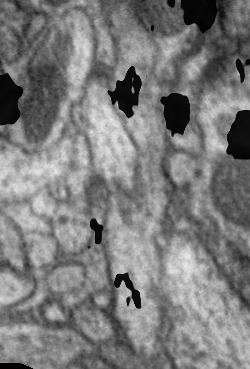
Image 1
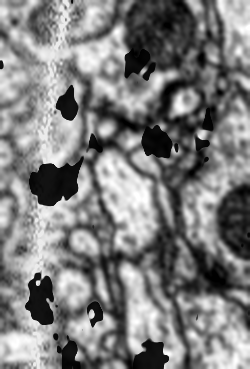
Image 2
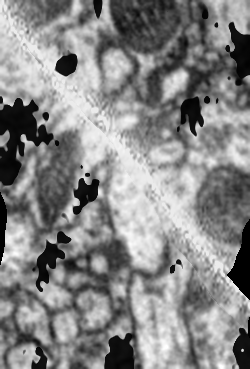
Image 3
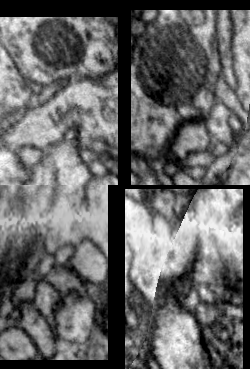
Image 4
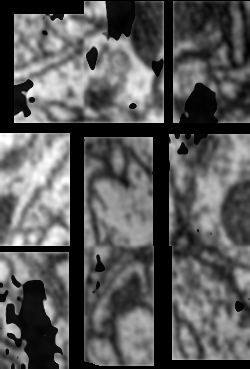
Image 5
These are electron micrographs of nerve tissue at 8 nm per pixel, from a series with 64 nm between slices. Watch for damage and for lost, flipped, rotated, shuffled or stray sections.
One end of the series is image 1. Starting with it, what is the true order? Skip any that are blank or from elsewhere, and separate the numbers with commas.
1, 3, 2, 4, 5

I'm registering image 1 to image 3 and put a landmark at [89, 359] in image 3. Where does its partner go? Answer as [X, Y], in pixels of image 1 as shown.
[64, 292]

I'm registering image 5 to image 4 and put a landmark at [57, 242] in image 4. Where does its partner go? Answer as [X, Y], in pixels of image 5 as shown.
[30, 224]

